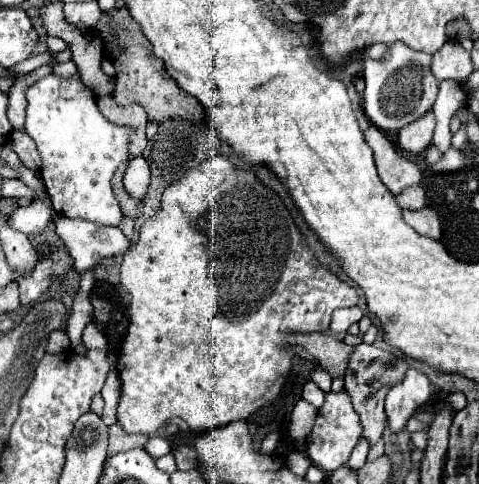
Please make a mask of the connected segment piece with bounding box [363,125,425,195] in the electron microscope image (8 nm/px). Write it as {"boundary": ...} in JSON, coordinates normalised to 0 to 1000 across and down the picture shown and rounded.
{"boundary":[[[775,258],[758,271],[758,279],[766,300],[779,308],[787,357],[820,403],[833,403],[846,386],[871,382],[885,368],[887,353],[871,337],[837,324],[795,267]]]}

